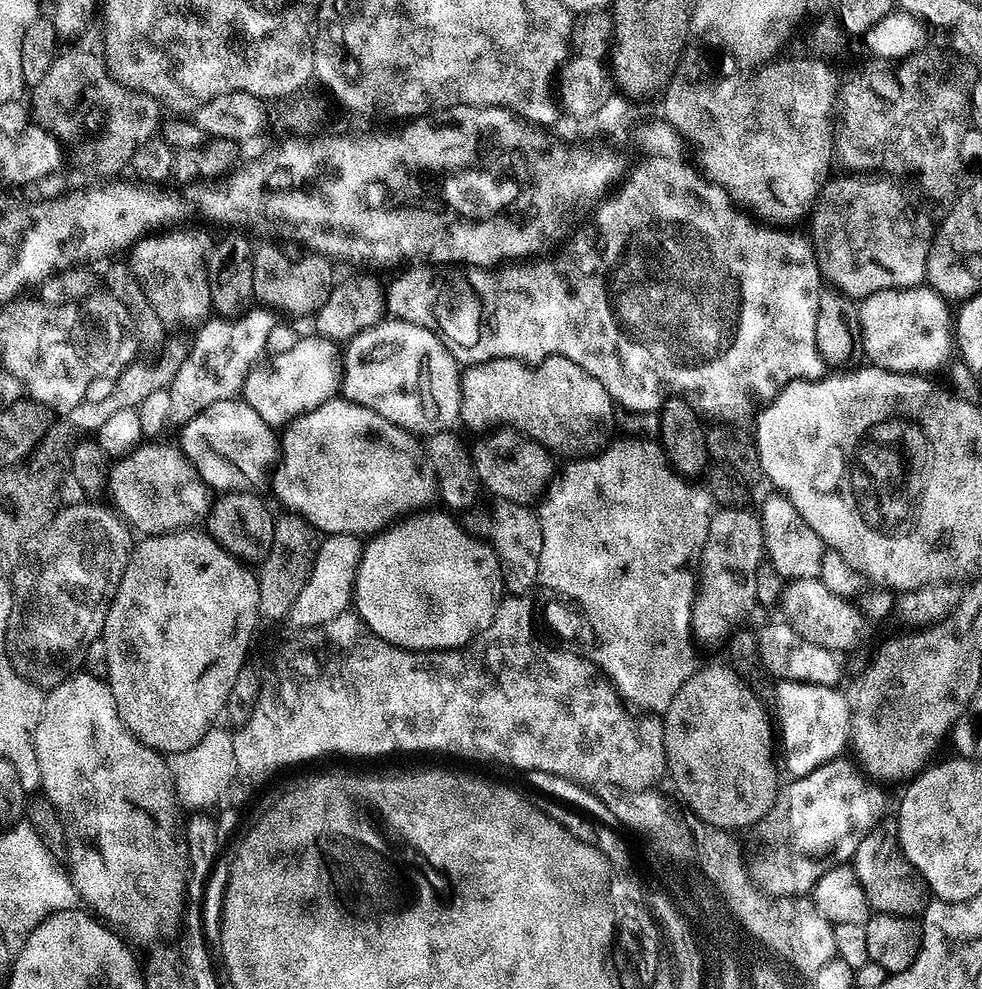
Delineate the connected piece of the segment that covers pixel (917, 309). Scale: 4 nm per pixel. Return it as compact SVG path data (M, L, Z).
M939 294L915 296L897 299L897 304L888 304L863 321L864 355L885 372L924 378L927 372L938 371L952 356L952 312L949 301Z

